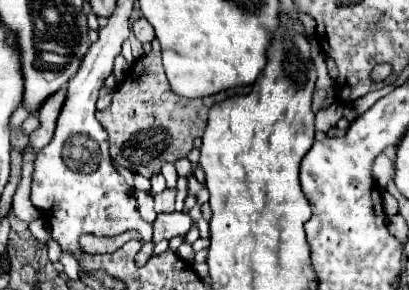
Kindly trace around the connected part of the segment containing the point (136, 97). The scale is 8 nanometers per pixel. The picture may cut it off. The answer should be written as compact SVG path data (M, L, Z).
M154 40L152 52L134 62L126 72L126 80L116 88L110 108L96 110L95 115L108 132L112 160L134 174L150 178L152 174L160 172L164 162L176 162L194 148L194 138L204 134L208 108L216 104L218 98L228 98L232 94L238 94L238 90L226 90L214 96L188 100L172 92L162 68L160 44Z

